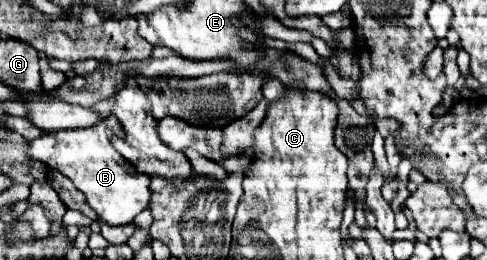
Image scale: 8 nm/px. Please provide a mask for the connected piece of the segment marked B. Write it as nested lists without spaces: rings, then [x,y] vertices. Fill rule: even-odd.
[[[107,121],[95,125],[95,127],[89,127],[89,129],[69,129],[69,131],[57,131],[57,133],[43,133],[41,137],[33,139],[29,143],[29,151],[27,155],[29,157],[35,157],[39,159],[41,163],[49,165],[51,169],[57,169],[59,173],[63,173],[67,179],[73,181],[73,185],[85,193],[87,197],[87,203],[93,207],[93,211],[107,223],[107,225],[113,225],[113,227],[119,227],[119,225],[127,225],[135,219],[135,215],[139,215],[141,211],[149,209],[151,207],[151,177],[145,175],[145,173],[139,173],[109,141],[109,127],[107,127]]]

